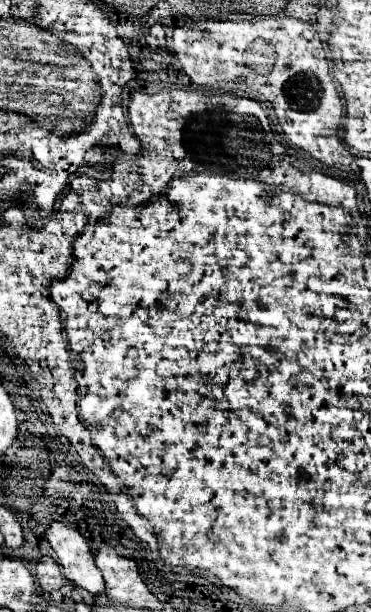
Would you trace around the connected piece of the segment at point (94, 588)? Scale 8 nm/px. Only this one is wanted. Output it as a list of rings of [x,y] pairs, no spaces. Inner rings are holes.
[[[53,522],[47,530],[47,540],[57,554],[57,562],[63,566],[67,580],[93,596],[105,594],[105,580],[95,566],[95,554],[77,530],[67,528],[61,522]]]

